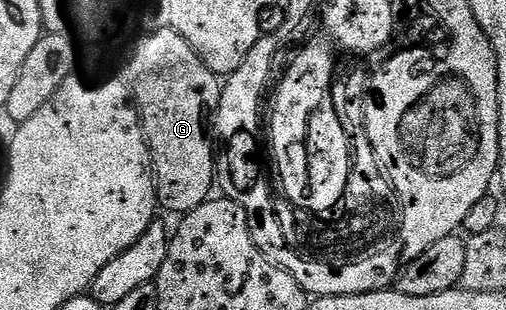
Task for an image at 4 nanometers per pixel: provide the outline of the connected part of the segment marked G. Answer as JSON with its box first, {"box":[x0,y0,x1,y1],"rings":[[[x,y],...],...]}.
{"box":[122,28,220,215],"rings":[[[173,28],[140,36],[140,41],[131,49],[123,65],[122,80],[126,81],[131,96],[143,122],[143,136],[151,152],[151,168],[155,171],[155,192],[160,210],[182,215],[201,207],[211,196],[211,185],[217,181],[217,149],[209,130],[219,106],[220,78],[215,76],[199,56],[177,35]]]}

